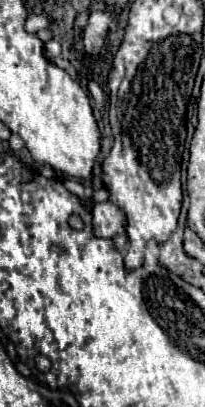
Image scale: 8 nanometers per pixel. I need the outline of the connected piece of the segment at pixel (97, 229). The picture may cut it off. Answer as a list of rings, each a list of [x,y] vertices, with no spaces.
[[[111,202],[95,204],[95,208],[93,208],[93,232],[95,232],[95,236],[115,238],[119,234],[125,234],[125,226],[127,226],[127,218],[119,206],[115,206]]]

